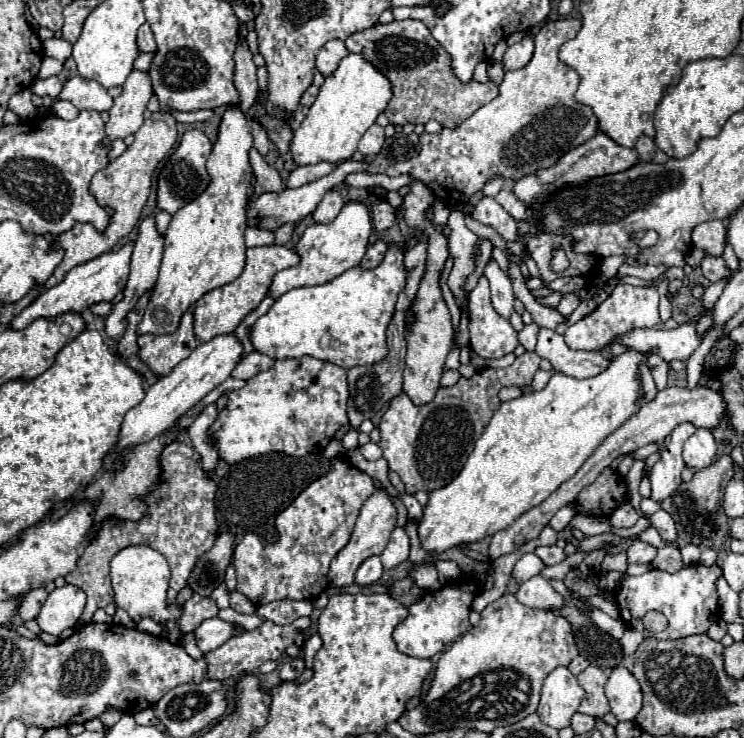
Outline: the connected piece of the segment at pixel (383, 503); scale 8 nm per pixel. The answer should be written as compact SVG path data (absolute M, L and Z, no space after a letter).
M381 489L381 491L375 491L367 501L365 505L361 507L361 513L357 517L357 523L355 523L355 529L351 533L351 539L349 543L333 557L331 561L331 567L329 567L329 583L333 583L333 587L349 587L353 581L355 581L355 573L359 569L359 565L371 557L371 555L381 555L387 541L389 541L389 535L391 531L395 529L395 519L397 519L397 511L393 507L393 503L389 501L387 493Z

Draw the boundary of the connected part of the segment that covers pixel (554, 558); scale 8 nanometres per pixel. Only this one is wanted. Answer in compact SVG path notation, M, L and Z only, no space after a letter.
M551 545L551 547L537 547L535 549L535 555L545 563L545 565L557 565L565 559L565 553L561 547L557 545Z

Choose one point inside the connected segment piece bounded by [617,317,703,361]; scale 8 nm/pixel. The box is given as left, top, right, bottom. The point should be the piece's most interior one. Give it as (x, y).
(678, 344)

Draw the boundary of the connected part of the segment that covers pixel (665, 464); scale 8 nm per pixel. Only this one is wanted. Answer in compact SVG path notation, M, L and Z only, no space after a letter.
M691 423L677 425L669 435L665 447L659 451L661 459L649 471L651 497L655 497L655 501L667 499L681 485L681 471L685 467L681 459L681 447L693 433L695 427Z

